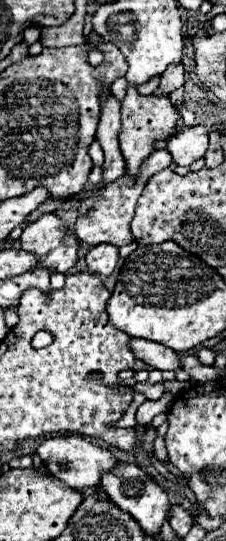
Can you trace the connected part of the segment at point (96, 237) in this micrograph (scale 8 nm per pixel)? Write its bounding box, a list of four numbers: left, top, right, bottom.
[75,149,173,245]

